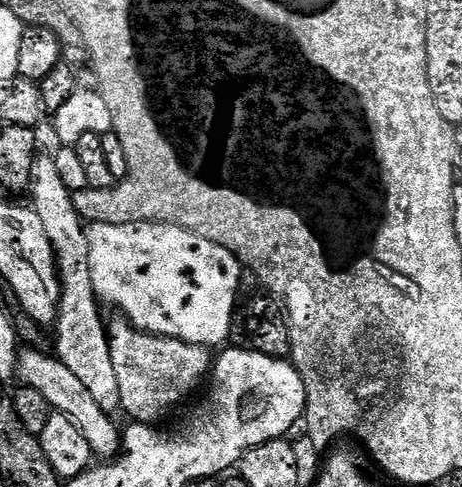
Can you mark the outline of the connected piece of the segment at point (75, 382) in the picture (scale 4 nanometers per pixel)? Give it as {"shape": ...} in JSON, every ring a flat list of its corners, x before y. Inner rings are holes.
{"shape":[[20,350,19,365,17,368,17,379,24,387,32,387,49,401,52,412,60,415,68,415,81,429,85,441,89,441,89,449,92,456,99,461,111,461,120,454,121,451,121,431,115,428,112,416,85,389,83,384,70,369,65,369,65,365,54,354,42,355,39,351]]}

